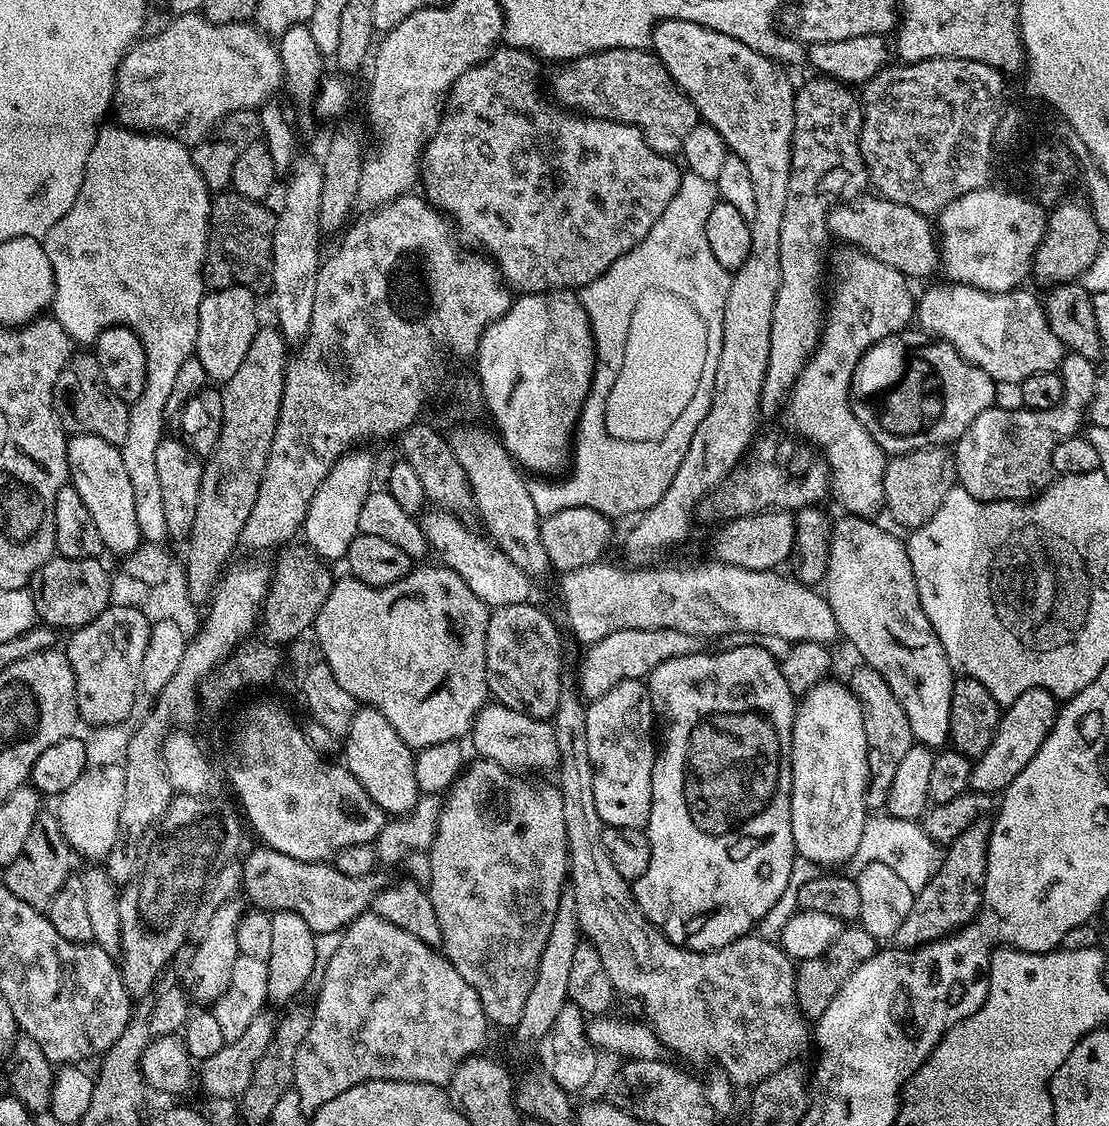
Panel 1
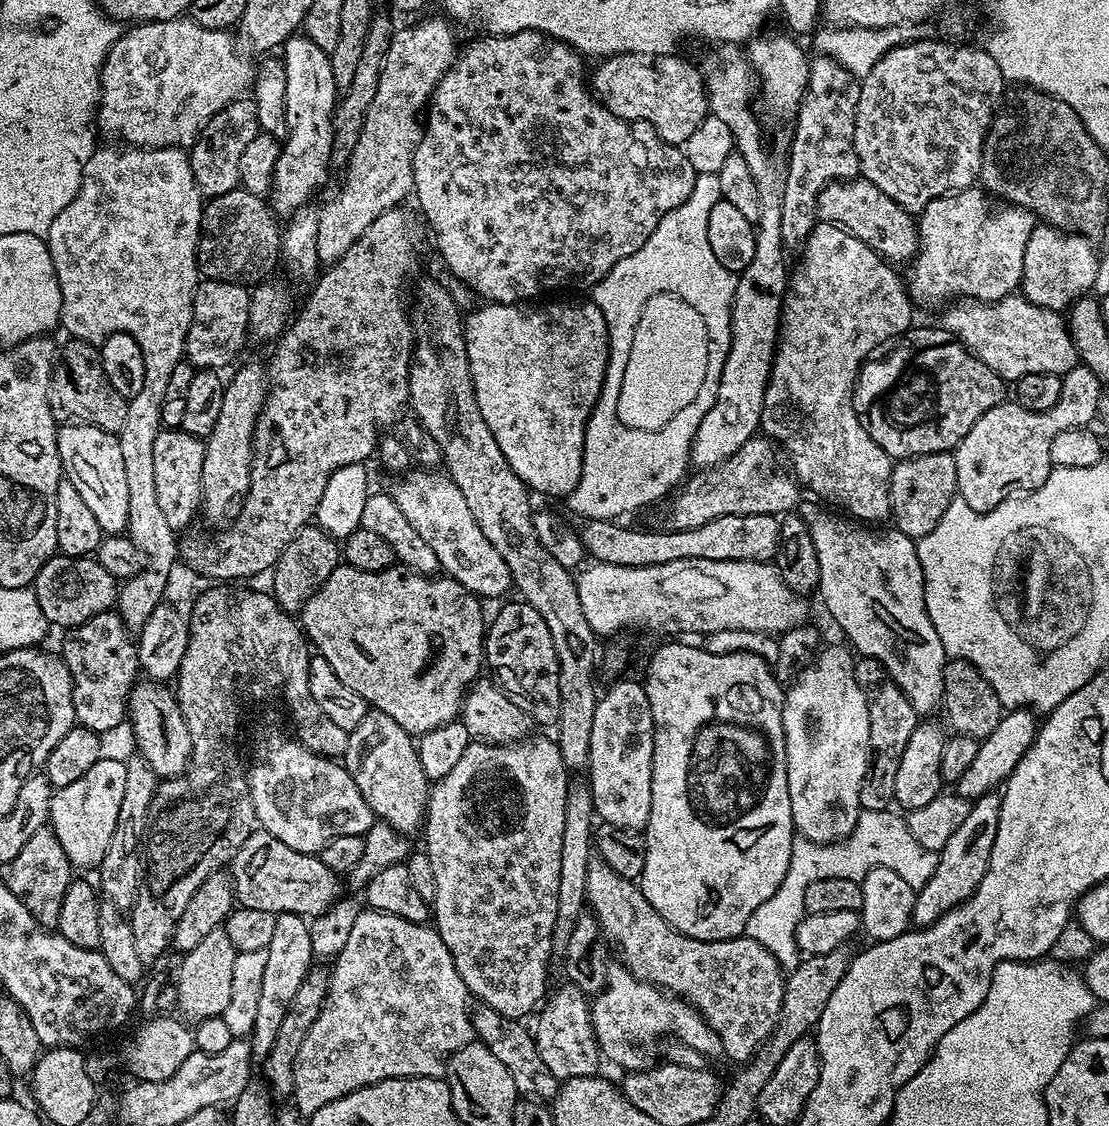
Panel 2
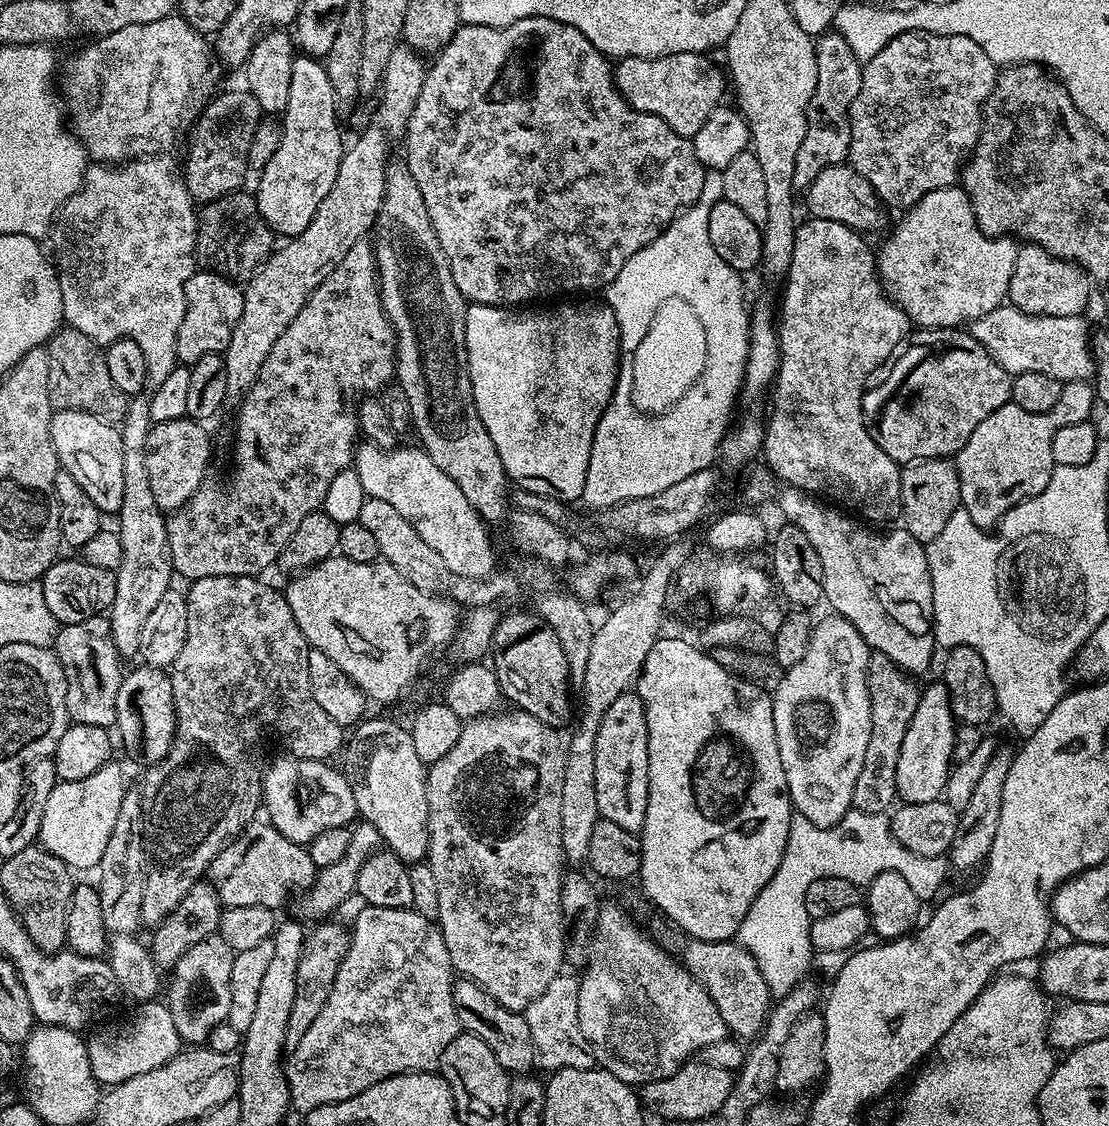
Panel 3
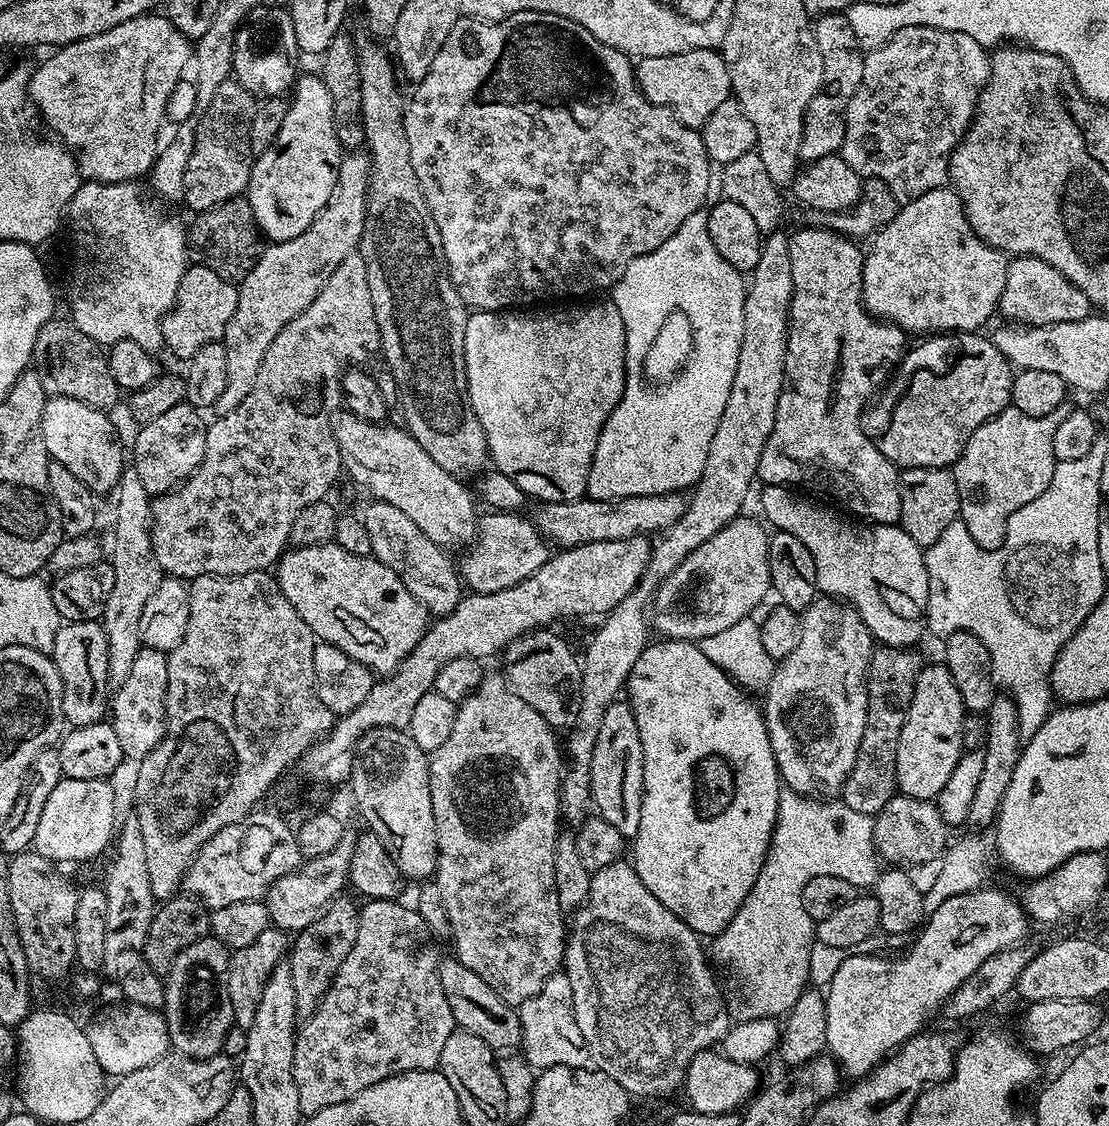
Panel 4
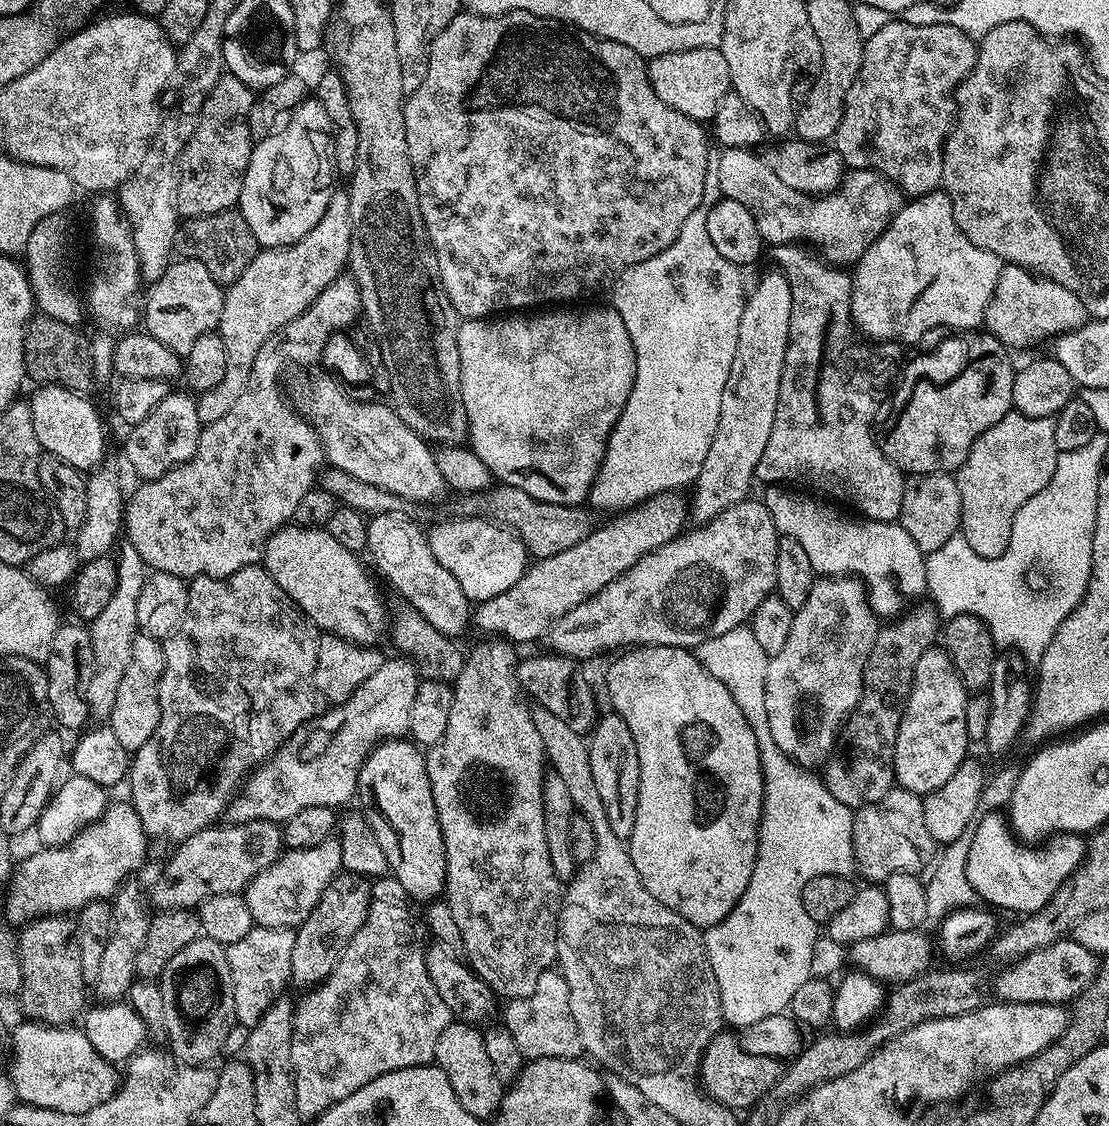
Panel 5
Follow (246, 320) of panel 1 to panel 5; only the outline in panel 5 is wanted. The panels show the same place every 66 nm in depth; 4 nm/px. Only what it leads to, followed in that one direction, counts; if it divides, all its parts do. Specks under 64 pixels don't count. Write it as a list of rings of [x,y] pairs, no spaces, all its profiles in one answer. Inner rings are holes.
[[[180,258],[169,263],[168,269],[151,288],[148,306],[142,310],[142,322],[144,320],[148,326],[147,334],[158,338],[158,342],[174,350],[174,354],[186,358],[198,338],[219,329],[225,289],[214,278],[210,278],[210,270],[206,270],[202,262]]]

